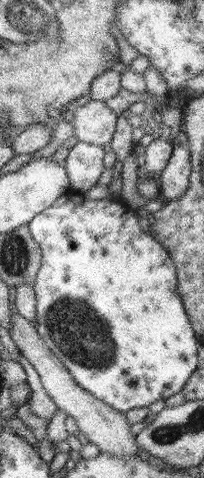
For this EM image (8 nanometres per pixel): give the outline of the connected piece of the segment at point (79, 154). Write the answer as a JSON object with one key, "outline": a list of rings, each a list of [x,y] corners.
{"outline":[[[81,141],[70,149],[64,164],[72,192],[84,194],[97,184],[99,176],[106,170],[105,153],[102,146]]]}

